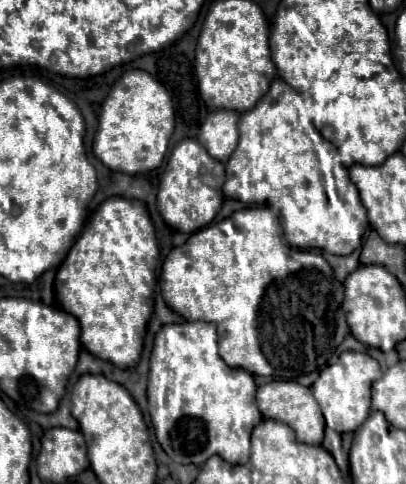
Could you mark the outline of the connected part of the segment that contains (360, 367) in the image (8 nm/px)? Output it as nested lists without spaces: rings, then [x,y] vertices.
[[[343,352],[333,366],[321,370],[317,382],[311,386],[317,404],[325,416],[327,428],[343,434],[355,432],[369,416],[371,406],[371,384],[381,378],[381,368],[375,358],[367,352]]]

